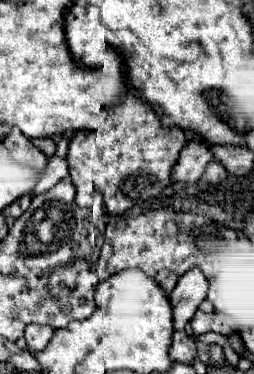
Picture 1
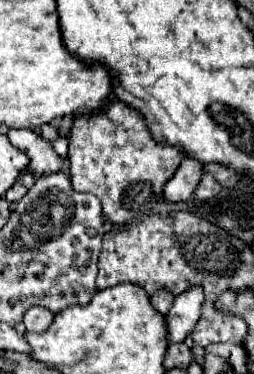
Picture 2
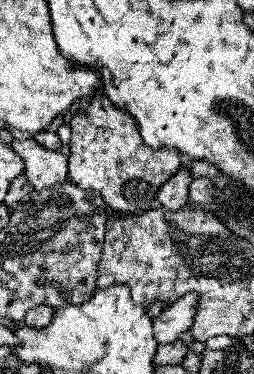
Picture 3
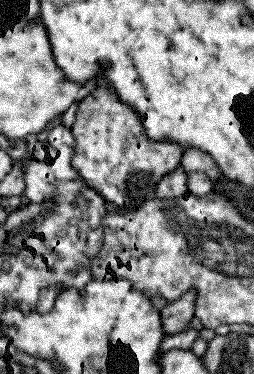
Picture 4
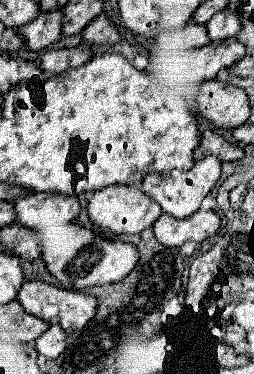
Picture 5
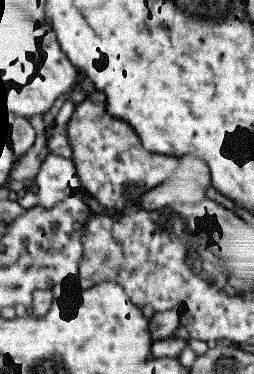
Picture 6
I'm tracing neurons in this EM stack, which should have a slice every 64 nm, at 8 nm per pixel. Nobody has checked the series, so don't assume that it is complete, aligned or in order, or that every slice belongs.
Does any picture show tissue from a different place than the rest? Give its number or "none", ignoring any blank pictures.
5

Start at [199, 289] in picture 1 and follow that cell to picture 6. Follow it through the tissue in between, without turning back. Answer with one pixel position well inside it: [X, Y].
[164, 325]

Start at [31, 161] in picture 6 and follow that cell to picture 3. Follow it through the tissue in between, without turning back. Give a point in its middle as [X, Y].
[21, 189]

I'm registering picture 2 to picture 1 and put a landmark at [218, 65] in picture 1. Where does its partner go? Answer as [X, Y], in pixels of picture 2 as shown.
[218, 77]

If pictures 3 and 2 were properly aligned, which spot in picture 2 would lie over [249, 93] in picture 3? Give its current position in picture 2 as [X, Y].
[250, 101]

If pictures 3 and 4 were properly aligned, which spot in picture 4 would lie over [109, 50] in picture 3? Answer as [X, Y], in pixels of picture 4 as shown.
[122, 39]

